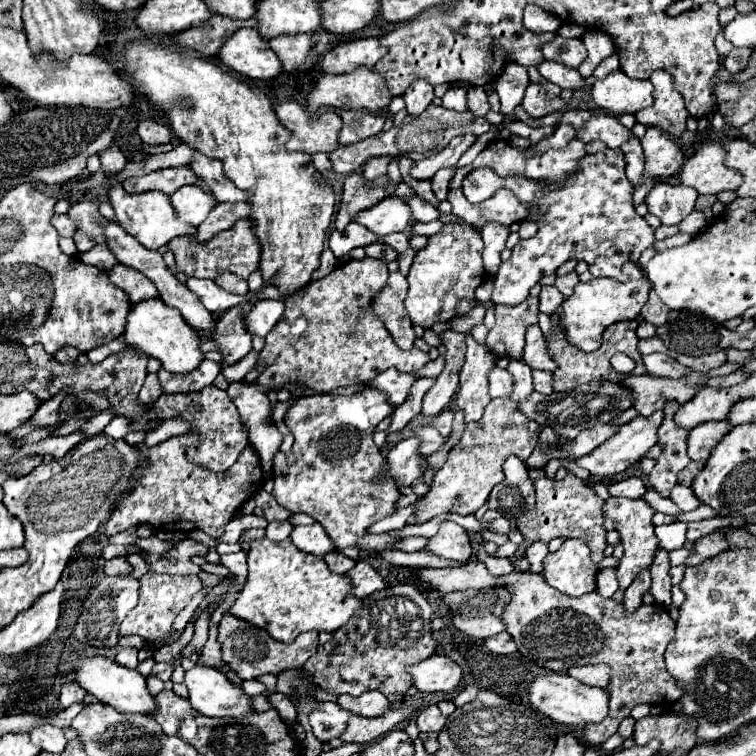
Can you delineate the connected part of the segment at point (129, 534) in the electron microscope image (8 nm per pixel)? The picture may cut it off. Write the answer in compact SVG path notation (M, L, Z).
M130 527L127 532L115 534L115 536L111 536L111 542L113 542L113 544L133 544L133 542L137 542L135 530L137 530L137 527Z

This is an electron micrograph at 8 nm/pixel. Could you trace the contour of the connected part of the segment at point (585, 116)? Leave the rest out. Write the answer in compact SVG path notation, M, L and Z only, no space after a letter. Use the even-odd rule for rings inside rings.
M567 110L561 118L561 122L569 122L575 126L575 130L581 128L581 124L585 124L587 120L591 118L591 112L589 110Z

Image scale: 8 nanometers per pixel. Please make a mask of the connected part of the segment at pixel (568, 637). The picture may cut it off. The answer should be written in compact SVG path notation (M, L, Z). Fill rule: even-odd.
M471 560L463 568L419 568L417 574L423 582L441 592L487 588L499 584L507 586L511 592L511 602L501 616L505 618L507 632L513 636L523 656L531 658L535 664L547 670L567 672L573 666L607 664L611 668L611 680L607 684L609 716L603 722L585 724L579 730L581 738L585 738L585 742L593 748L613 736L619 722L627 718L637 704L671 704L677 702L683 694L683 690L677 688L665 670L663 652L675 636L675 622L661 604L641 604L635 612L627 614L623 602L601 598L597 592L585 594L581 598L561 594L545 582L543 574L511 572L503 578L495 578L489 574L485 564L477 560Z

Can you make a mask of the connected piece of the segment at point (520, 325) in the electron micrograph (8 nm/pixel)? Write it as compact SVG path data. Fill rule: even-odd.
M527 298L519 306L495 306L495 326L487 334L487 348L497 358L521 360L525 346L525 330L537 324L539 300Z

